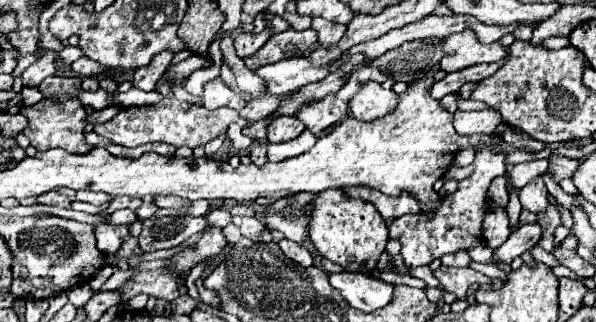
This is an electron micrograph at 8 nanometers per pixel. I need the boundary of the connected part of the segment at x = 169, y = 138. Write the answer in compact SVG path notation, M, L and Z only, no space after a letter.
M176 98L152 106L134 106L134 108L122 108L120 114L116 114L112 120L94 126L94 132L100 136L108 138L114 144L122 144L128 148L136 148L146 142L166 142L174 146L188 146L196 148L212 138L220 136L226 132L230 124L236 123L242 128L251 124L240 116L232 108L216 108L216 110L206 110L204 106L188 104L188 102L178 102Z

